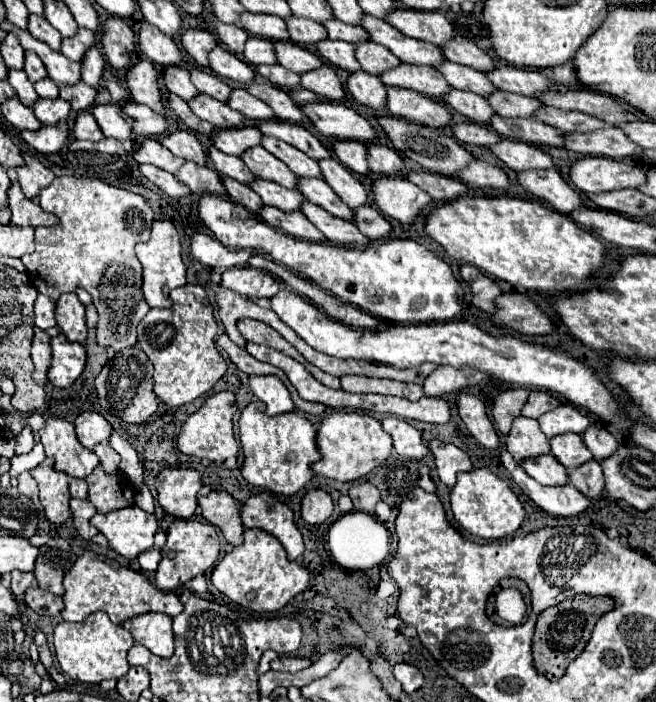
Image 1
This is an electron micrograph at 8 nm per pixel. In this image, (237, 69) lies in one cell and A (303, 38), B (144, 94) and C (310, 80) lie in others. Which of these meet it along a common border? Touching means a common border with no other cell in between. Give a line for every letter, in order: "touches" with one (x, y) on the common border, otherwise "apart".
A: apart
B: apart
C: apart

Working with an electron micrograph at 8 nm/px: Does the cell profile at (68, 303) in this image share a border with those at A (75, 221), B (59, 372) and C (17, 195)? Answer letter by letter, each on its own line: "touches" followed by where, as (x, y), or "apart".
A: touches (64, 292)
B: touches (69, 340)
C: apart

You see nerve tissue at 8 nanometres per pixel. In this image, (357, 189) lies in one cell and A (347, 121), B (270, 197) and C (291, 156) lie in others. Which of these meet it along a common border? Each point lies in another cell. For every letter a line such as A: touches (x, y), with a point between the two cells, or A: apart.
A: apart
B: apart
C: touches (319, 168)

